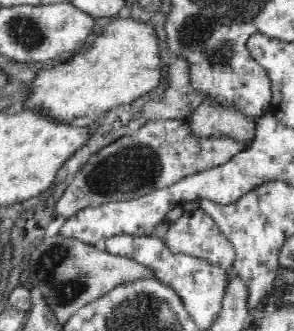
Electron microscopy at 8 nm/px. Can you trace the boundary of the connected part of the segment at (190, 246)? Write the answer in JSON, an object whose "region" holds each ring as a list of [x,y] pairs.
{"region":[[[202,208],[184,210],[182,217],[176,222],[170,223],[170,228],[164,241],[172,252],[208,260],[212,267],[222,271],[228,270],[234,264],[236,257],[234,245],[226,238],[226,235],[221,234],[217,223]]]}

